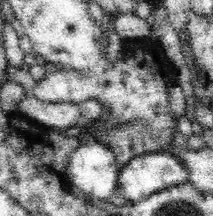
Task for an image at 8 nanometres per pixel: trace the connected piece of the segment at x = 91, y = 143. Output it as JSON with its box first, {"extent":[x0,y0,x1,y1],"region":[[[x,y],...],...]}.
{"extent":[66,139,118,200],"region":[[[94,139],[81,142],[74,152],[69,154],[66,173],[66,177],[76,188],[93,198],[106,200],[116,187],[118,170],[115,155],[107,145],[101,145]]]}

